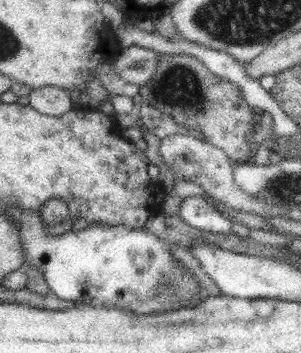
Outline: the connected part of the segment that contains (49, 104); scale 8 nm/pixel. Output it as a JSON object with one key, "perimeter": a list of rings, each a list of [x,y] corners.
{"perimeter":[[[46,86],[31,90],[30,104],[48,116],[62,116],[77,107],[70,91],[58,86]]]}

